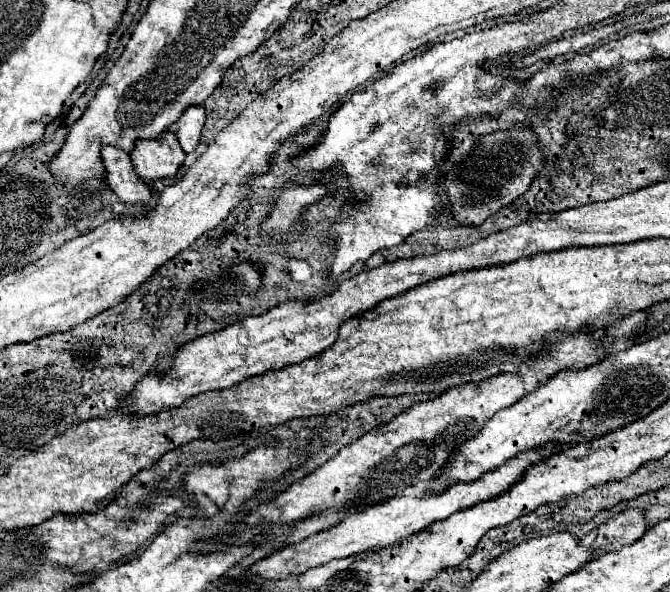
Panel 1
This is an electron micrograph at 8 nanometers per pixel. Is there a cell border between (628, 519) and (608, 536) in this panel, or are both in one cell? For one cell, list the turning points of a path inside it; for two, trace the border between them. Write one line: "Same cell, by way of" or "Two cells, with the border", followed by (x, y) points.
Same cell, by way of (617, 523)

